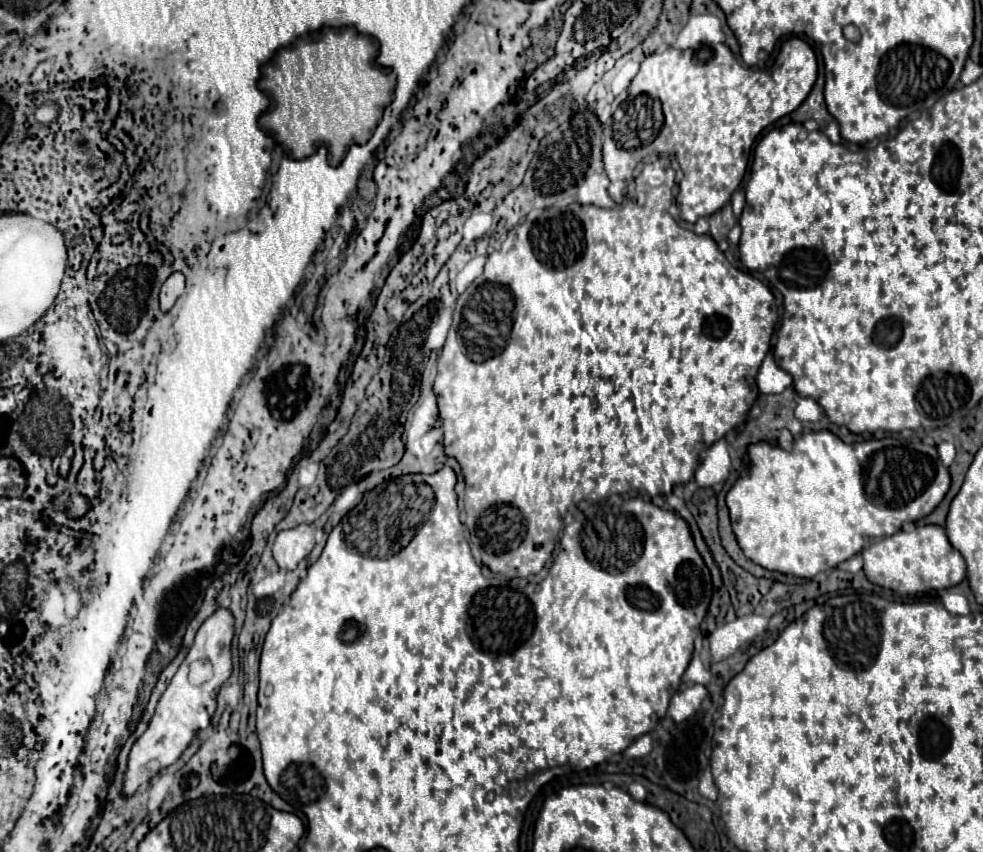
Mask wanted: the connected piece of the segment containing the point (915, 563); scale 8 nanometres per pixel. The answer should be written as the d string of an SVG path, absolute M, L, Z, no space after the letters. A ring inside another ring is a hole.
M935 524L919 526L911 532L895 532L891 536L883 536L863 550L863 572L869 582L901 592L901 594L919 594L927 590L943 590L959 584L967 566L963 556L949 544L945 530Z

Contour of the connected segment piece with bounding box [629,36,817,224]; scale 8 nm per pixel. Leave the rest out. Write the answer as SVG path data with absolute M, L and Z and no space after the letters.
M793 36L779 48L775 64L767 70L743 68L725 44L705 44L701 50L667 48L661 54L651 54L643 60L639 74L631 80L629 94L647 94L661 102L665 122L671 124L675 138L675 158L681 166L683 178L679 182L677 206L681 220L695 224L701 216L711 216L731 200L731 194L743 180L751 146L763 128L793 112L811 92L817 78L817 58L811 46Z

